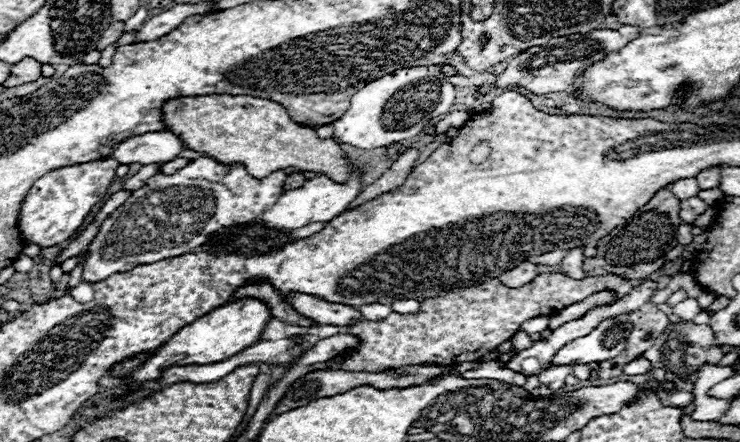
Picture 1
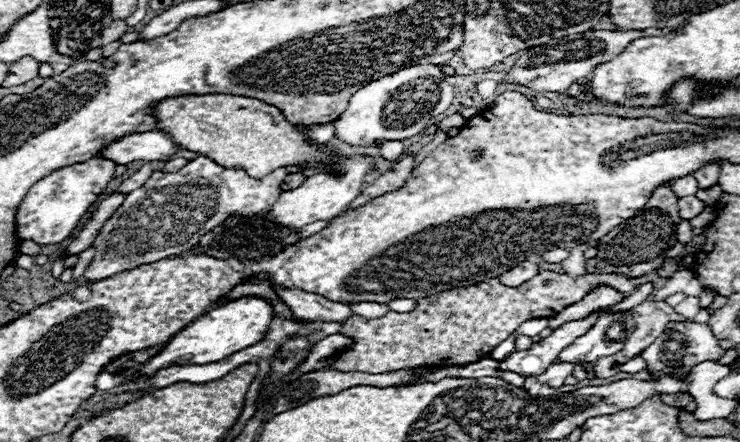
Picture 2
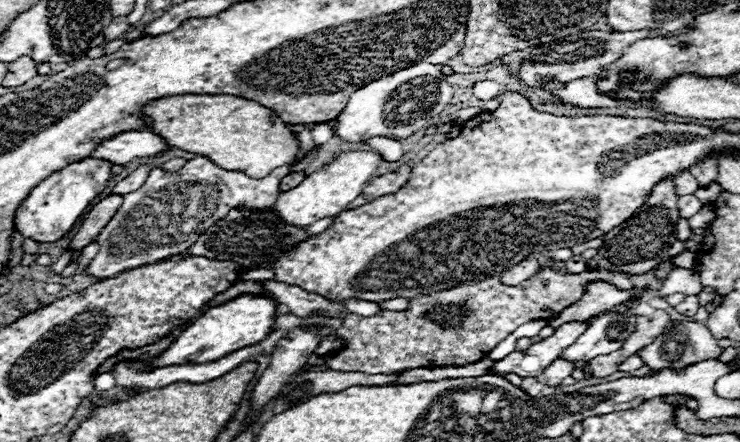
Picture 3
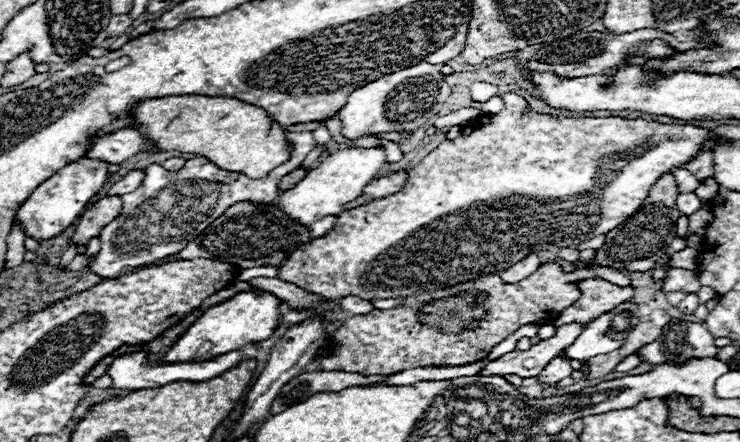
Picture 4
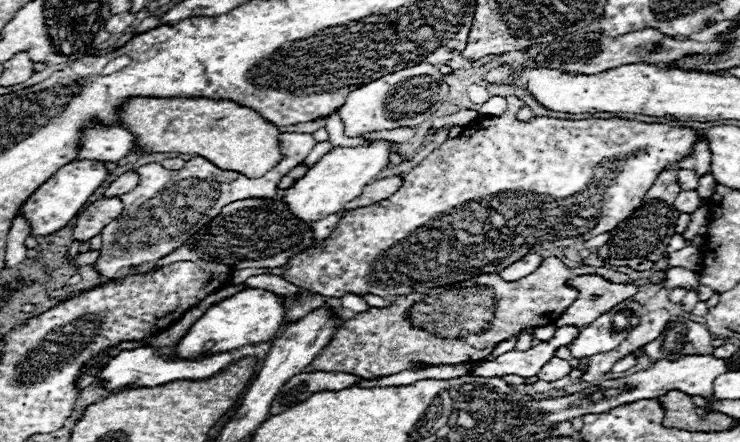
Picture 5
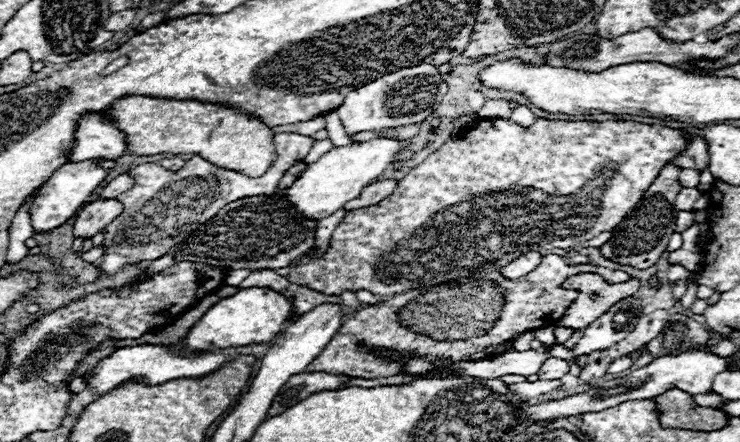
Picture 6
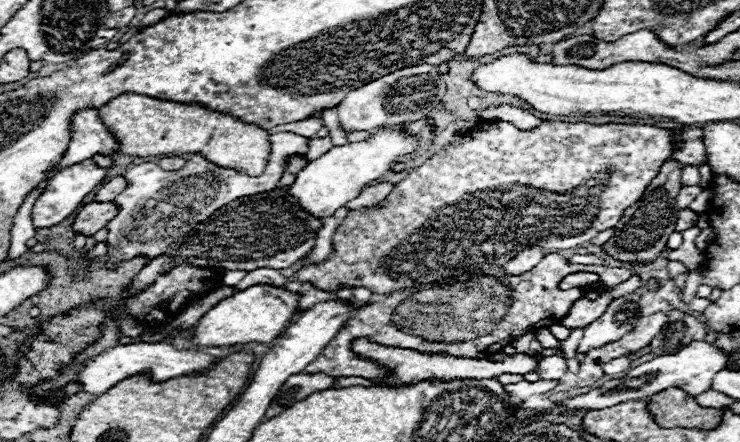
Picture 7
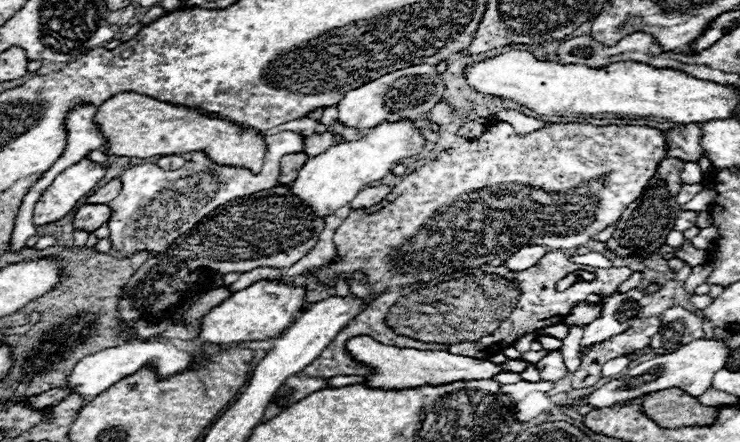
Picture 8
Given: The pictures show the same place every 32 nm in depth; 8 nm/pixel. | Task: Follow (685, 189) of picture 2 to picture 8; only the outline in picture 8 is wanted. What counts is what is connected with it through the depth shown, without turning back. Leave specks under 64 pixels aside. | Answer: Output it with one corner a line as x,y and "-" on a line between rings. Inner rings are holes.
686,162
682,170
682,182
684,184
696,184
702,180
702,170
696,162

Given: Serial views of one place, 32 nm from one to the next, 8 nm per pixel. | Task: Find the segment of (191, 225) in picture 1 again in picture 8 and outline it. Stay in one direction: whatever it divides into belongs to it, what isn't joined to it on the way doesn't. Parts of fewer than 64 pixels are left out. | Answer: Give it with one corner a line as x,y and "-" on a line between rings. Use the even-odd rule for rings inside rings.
280,132
276,136
266,138
266,156
262,170
252,174
246,168
236,166
220,166
208,160
204,152
196,152
182,168
178,170
162,170
156,164
138,164
124,170
120,176
122,190
120,194
108,202
112,210
110,218
110,238
112,250
122,256
130,256
136,250
164,252
178,236
188,232
196,222
208,216
214,208
230,202
234,198
274,188
280,176
280,158
284,154
302,152
304,136
298,132

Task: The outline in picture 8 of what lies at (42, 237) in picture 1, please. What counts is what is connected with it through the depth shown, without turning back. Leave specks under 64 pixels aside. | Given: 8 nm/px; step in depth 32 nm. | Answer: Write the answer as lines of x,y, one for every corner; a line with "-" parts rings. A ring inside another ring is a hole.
80,160
78,164
66,168
54,178
54,182
36,202
34,224
48,224
72,212
78,202
88,196
90,190
104,178
104,174
106,166
92,160

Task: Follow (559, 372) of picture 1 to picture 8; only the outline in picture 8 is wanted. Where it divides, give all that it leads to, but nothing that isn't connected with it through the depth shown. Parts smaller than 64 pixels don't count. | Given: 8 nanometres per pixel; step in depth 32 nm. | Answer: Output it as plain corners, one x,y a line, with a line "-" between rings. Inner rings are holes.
560,350
548,352
544,358
538,360
538,370
540,370
540,378
548,380
548,382
556,382
560,378
566,376
566,366
564,366
564,358

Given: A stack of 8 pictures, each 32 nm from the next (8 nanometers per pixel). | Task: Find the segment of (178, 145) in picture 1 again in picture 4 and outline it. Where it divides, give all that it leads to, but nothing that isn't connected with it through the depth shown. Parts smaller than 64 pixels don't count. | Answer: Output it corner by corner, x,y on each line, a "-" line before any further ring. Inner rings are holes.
124,128
124,130
104,134
104,136
94,136
90,140
90,148
84,154
84,158
120,164
122,160
142,154
142,152
154,152
154,150
150,148
150,144
144,140
142,134
130,128

